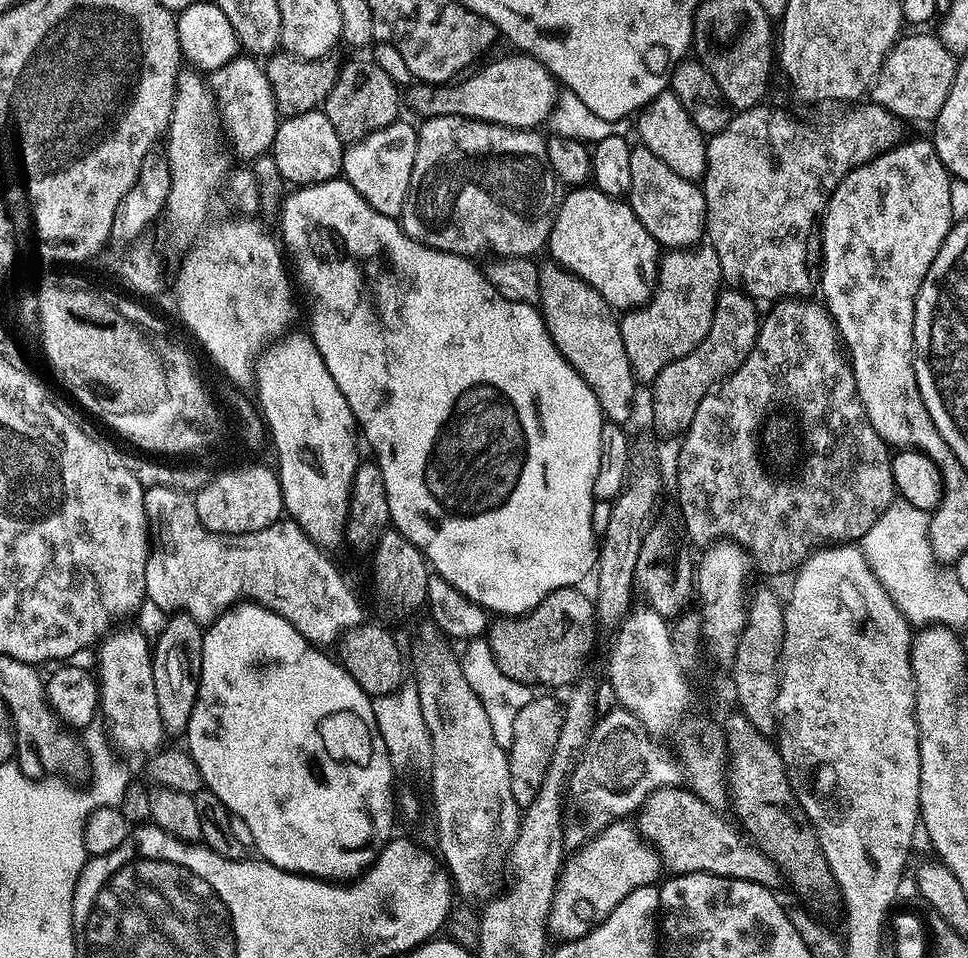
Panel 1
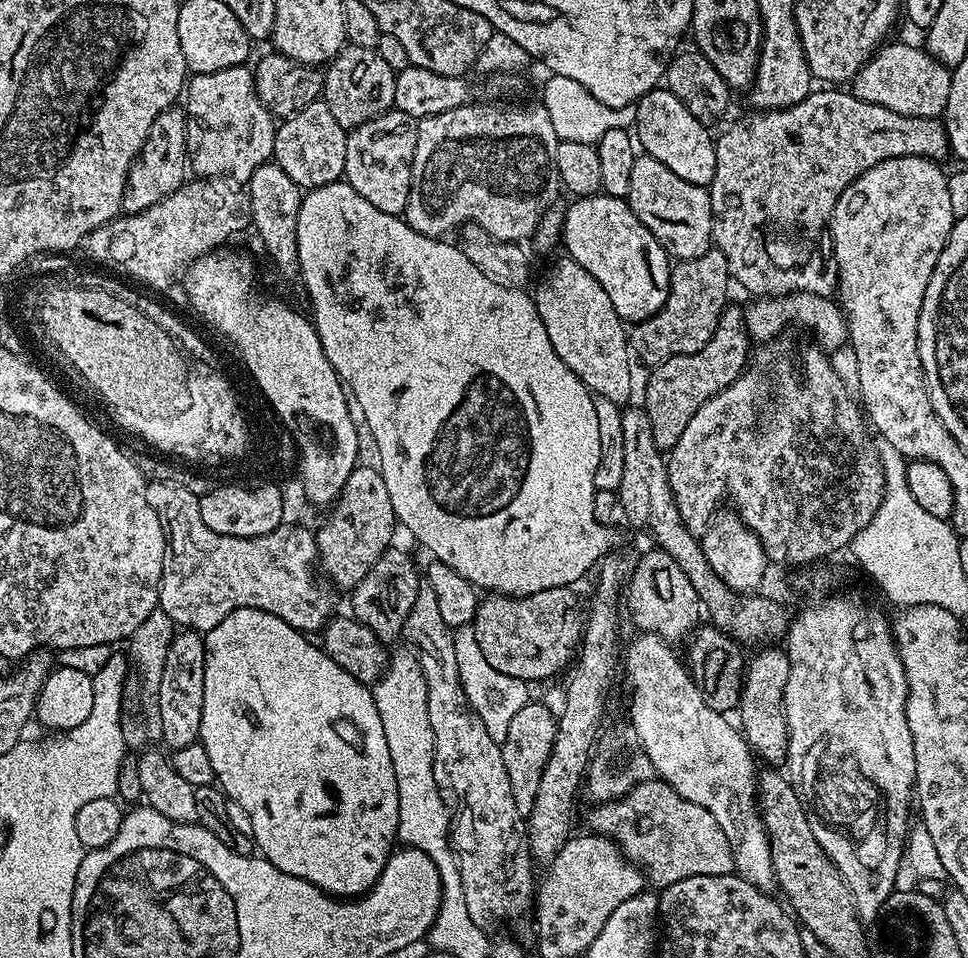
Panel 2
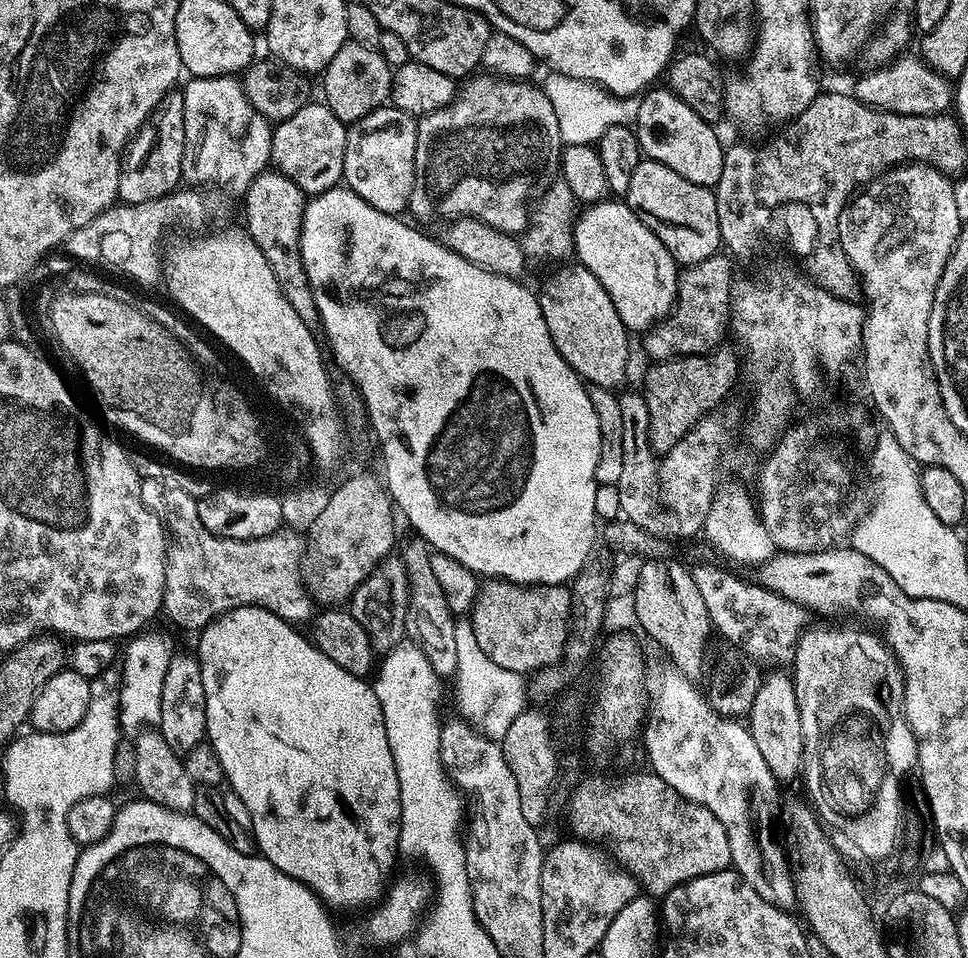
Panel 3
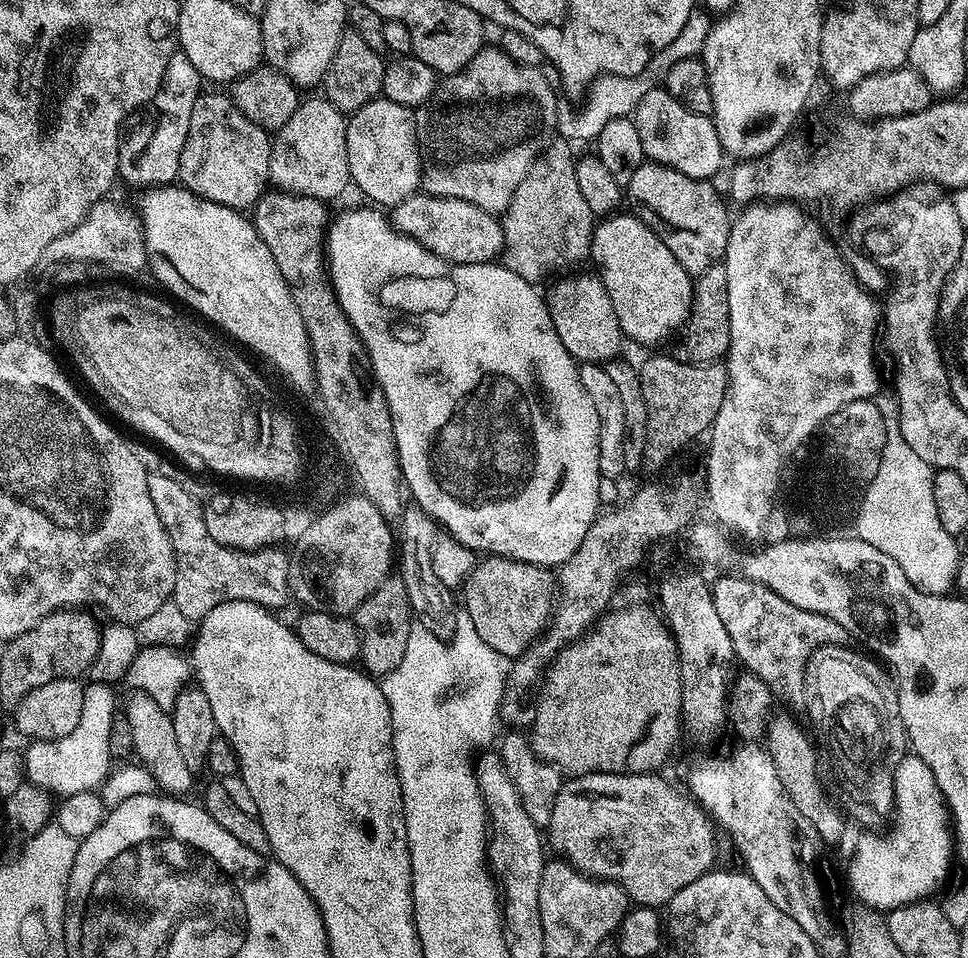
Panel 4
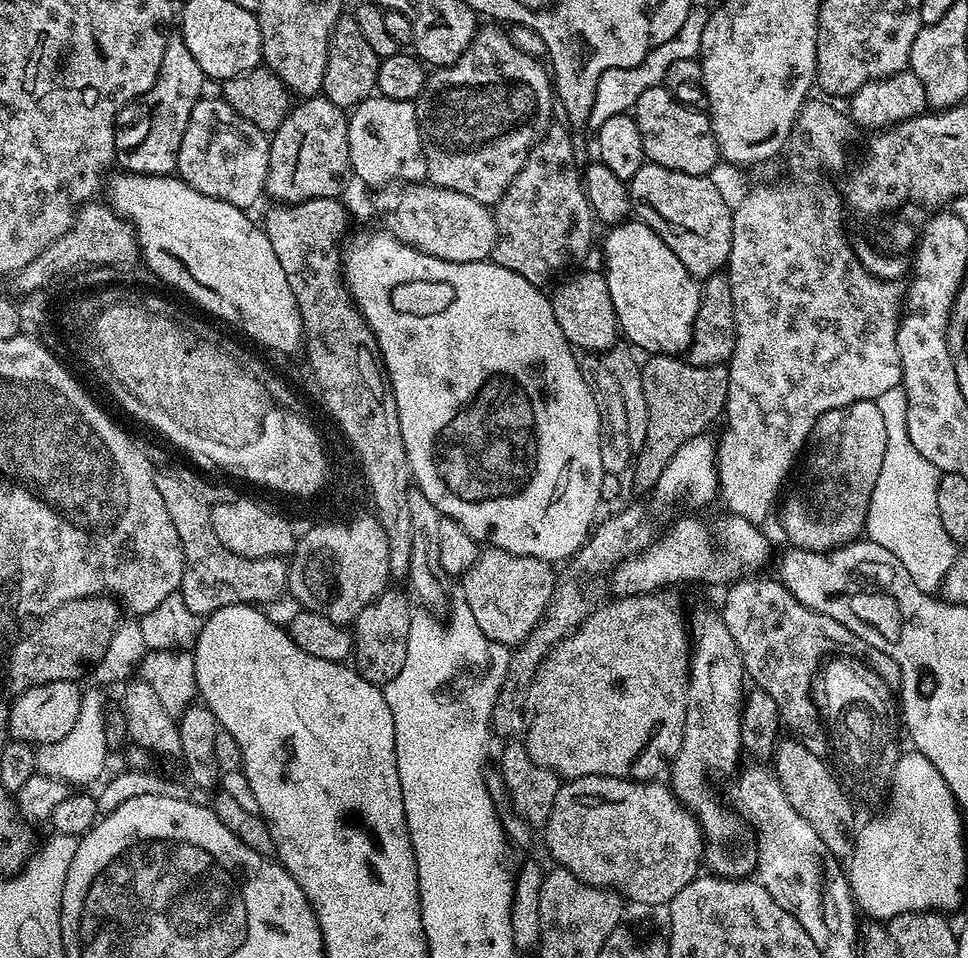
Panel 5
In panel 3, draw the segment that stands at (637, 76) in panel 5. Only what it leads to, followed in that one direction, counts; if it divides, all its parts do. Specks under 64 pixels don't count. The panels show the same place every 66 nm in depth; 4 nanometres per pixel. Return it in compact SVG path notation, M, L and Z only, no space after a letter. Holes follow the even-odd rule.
M551 70L545 73L542 87L546 98L550 98L550 106L554 106L554 115L558 118L558 134L563 145L595 145L600 135L610 130L610 126L631 125L635 121L640 105L635 95L613 95L593 80L570 78L566 74Z

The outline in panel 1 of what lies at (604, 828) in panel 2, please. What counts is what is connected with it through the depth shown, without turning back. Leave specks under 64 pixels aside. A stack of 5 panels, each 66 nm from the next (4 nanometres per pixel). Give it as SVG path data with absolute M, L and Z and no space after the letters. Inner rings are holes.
M673 786L654 790L640 805L639 816L638 831L641 837L655 849L661 865L669 873L709 872L715 876L749 880L771 889L777 887L778 869L775 862L759 848L747 843L744 845L740 841L741 833L735 827L732 829L720 817L723 815L719 811L713 810L687 787Z

